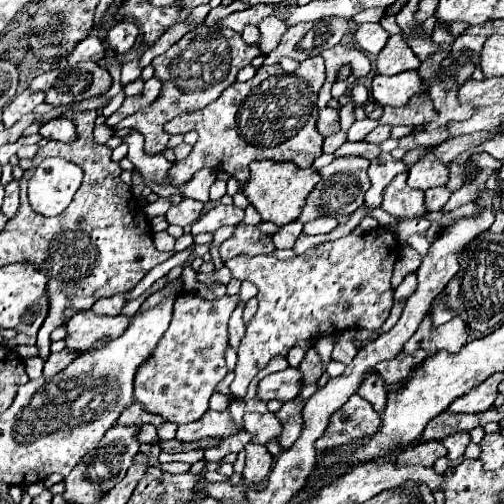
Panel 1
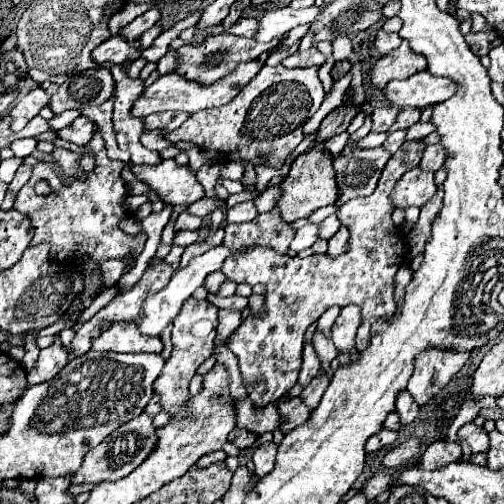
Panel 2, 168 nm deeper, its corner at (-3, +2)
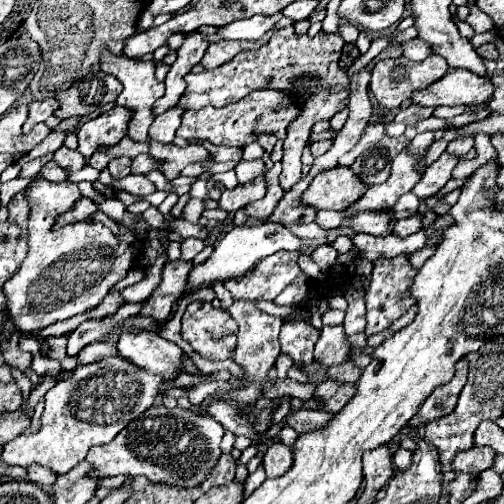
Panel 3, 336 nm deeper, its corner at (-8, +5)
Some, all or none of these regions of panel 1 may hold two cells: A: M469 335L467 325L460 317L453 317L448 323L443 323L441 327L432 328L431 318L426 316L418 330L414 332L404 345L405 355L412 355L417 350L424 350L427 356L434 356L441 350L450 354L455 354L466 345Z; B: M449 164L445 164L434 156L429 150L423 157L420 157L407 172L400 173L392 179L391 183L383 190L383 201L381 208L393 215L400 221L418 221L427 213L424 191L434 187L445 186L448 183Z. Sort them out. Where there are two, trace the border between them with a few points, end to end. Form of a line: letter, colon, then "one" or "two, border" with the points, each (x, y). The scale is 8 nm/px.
A: one
B: two, border (407, 172), (406, 182), (413, 188), (419, 188), (423, 191)

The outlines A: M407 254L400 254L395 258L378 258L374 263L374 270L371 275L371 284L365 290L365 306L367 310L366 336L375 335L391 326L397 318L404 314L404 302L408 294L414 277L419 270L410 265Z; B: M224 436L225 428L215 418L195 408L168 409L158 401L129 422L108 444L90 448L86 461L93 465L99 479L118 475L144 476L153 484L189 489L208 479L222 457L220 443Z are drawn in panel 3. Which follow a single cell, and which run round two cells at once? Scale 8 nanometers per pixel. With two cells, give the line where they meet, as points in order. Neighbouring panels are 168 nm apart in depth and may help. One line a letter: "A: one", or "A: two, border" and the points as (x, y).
A: one
B: one

